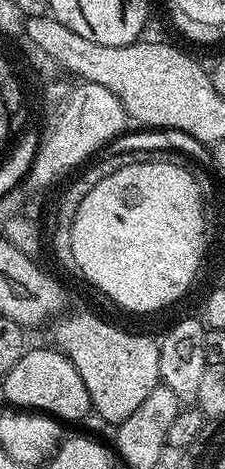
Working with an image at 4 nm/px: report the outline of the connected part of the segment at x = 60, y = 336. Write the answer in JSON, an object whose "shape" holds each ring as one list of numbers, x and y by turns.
{"shape":[[84,312,78,318,61,320,54,325,54,328,56,334,50,340,51,345,65,354,74,364,74,368,78,368,78,376,82,376,82,384,86,384,86,392,90,392,92,410,100,413,106,421,112,422,111,424,119,424,122,420,126,420,126,416,133,414,138,404,142,404,142,400,146,400,146,396,150,396,150,392,154,392,154,388,161,385,160,342,156,338,152,339,148,332,141,332,137,338,129,337,126,333,116,333,116,328,111,330,103,324,99,313,90,314,90,312]]}

